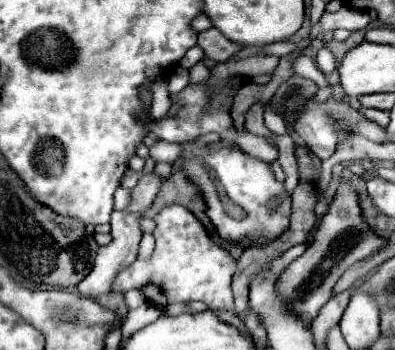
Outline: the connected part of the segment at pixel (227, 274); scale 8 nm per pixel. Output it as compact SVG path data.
M170 204L162 208L154 216L156 228L154 238L156 246L150 258L146 258L146 264L140 264L140 258L134 260L128 268L124 268L120 274L116 274L112 282L114 292L128 292L138 290L146 296L146 300L158 306L158 292L164 300L164 304L176 304L176 302L204 302L210 310L230 310L234 312L234 298L230 290L232 272L236 270L236 260L230 258L226 250L222 250L202 228L202 224L196 220L196 216L186 210L180 204Z

